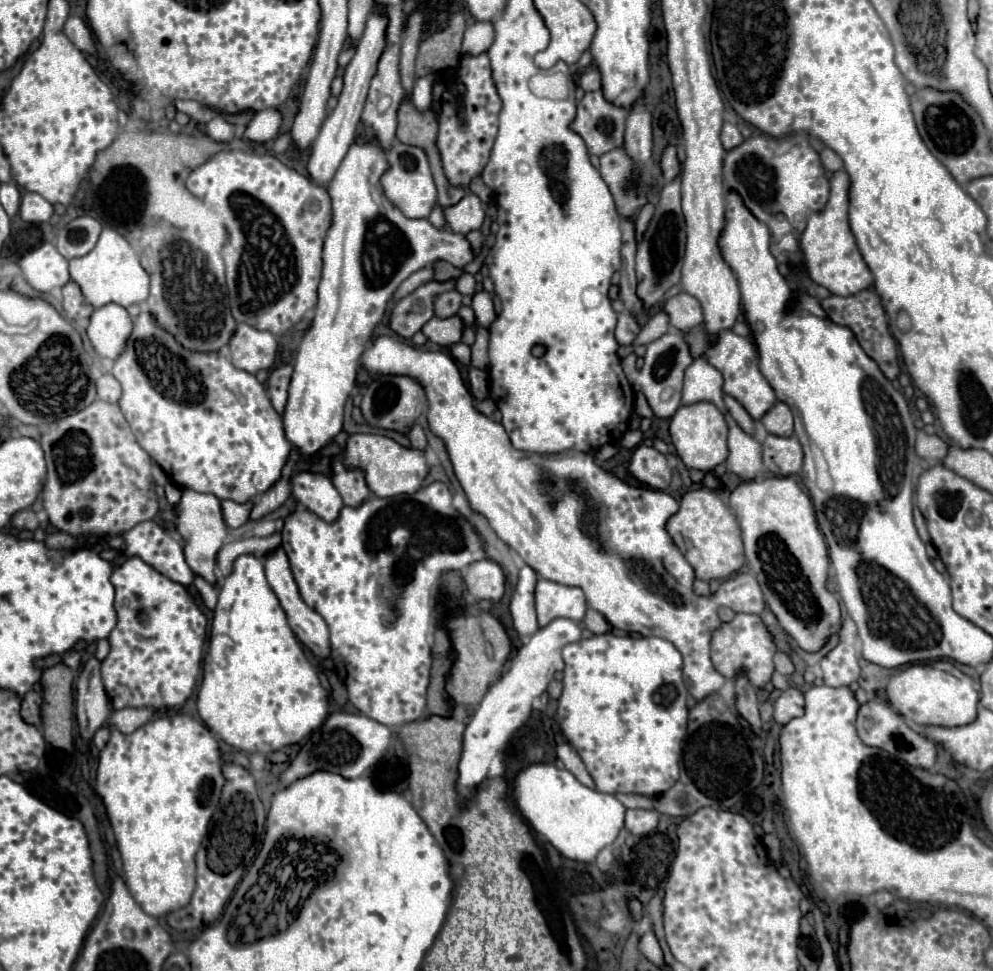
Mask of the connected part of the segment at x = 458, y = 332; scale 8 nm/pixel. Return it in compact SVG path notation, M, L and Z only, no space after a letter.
M435 315L431 321L427 321L423 325L421 331L433 343L437 343L441 347L451 347L451 345L461 341L463 329L465 329L465 323L463 323L463 319L459 315L453 315L453 317L437 317Z

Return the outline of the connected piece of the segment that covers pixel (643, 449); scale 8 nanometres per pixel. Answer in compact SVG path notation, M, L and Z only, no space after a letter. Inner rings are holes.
M639 445L635 449L631 457L629 473L653 489L665 491L671 485L671 467L667 457L647 445Z

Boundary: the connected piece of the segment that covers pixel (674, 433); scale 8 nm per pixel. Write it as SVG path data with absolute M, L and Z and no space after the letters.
M701 401L701 403L679 407L677 413L671 417L669 433L671 433L671 441L675 445L675 451L687 469L711 471L713 467L723 463L729 455L729 449L727 449L729 427L727 427L723 413L713 403Z

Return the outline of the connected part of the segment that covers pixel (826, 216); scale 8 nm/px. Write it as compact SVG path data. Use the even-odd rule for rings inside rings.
M837 171L831 179L831 195L821 213L815 213L807 229L801 237L801 249L803 249L803 261L809 277L817 283L829 289L833 295L855 295L863 289L869 289L873 285L873 275L869 267L865 265L855 237L849 227L849 189L851 189L851 179L847 171Z

